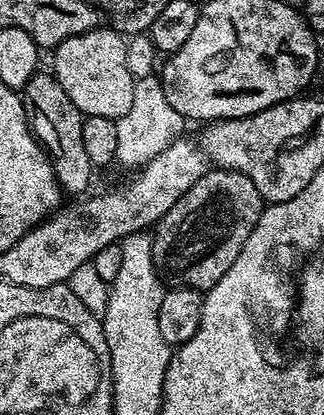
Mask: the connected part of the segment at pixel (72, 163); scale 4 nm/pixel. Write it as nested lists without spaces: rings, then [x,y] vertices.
[[[50,73],[32,76],[21,92],[21,97],[22,102],[26,104],[26,120],[30,122],[35,139],[54,165],[54,176],[59,188],[67,196],[81,196],[86,193],[81,191],[89,189],[90,174],[95,174],[96,168],[88,161],[88,153],[84,149],[84,136],[80,133],[84,118],[82,111],[76,109],[76,105],[72,105],[72,97],[64,93],[64,85],[60,85],[60,81]]]

